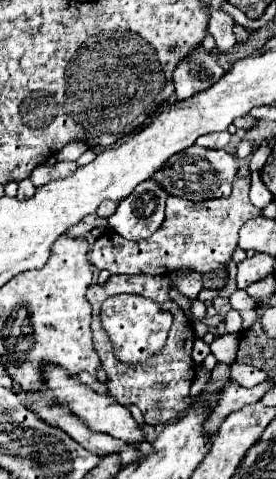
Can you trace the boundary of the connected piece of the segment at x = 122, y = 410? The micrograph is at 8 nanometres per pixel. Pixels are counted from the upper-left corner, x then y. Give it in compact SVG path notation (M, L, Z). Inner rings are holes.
M45 367L43 377L45 377L45 385L55 393L57 401L67 405L91 431L113 435L113 437L117 437L117 439L121 439L121 441L125 441L129 445L145 441L145 433L143 433L141 425L133 419L129 409L119 405L111 395L99 395L97 391L83 385L79 379L71 379L61 367Z

